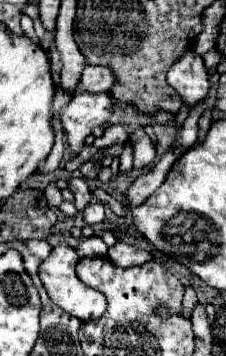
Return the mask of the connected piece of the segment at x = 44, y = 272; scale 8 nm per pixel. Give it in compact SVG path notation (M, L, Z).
M59 243L57 247L53 247L51 255L39 265L39 279L49 295L49 299L59 305L63 311L67 311L69 315L81 319L81 321L91 321L91 319L99 319L105 309L107 309L107 301L105 301L105 295L87 287L85 283L81 283L75 275L75 265L77 265L79 257L77 257L77 251L73 247L69 247L67 243Z

